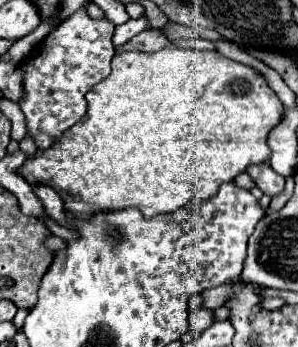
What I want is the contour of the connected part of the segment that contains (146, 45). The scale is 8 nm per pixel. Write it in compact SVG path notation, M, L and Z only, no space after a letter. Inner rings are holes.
M148 28L144 32L140 32L138 36L134 36L128 44L116 48L116 52L124 52L124 50L140 50L140 52L152 52L152 50L162 50L170 44L170 40L154 28Z

